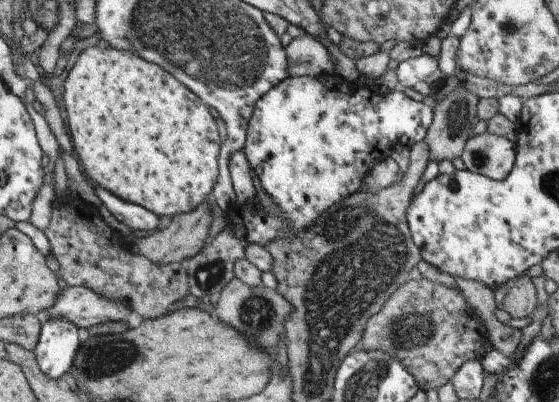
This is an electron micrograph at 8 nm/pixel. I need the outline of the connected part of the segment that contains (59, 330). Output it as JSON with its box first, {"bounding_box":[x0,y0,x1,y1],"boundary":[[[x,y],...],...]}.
{"bounding_box":[34,316,83,380],"boundary":[[[60,316],[43,319],[34,349],[40,370],[52,380],[61,378],[74,364],[83,339],[83,331],[68,319]]]}

